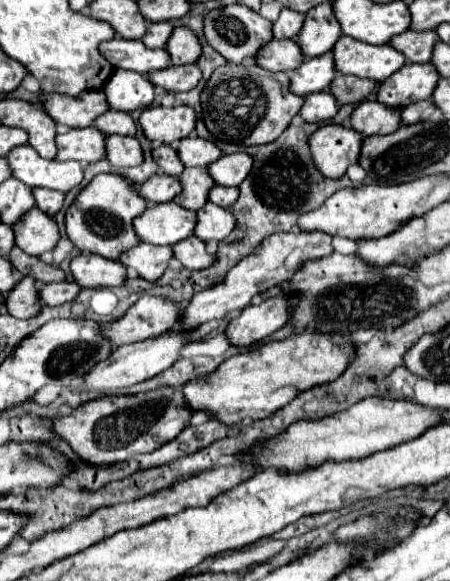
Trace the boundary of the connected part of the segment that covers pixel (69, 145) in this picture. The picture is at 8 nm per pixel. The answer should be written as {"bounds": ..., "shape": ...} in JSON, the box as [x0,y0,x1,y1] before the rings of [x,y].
{"bounds":[56,126,106,164],"shape":[[[96,126],[74,128],[66,134],[58,134],[56,144],[56,160],[78,160],[82,164],[92,164],[106,156],[106,136]]]}

